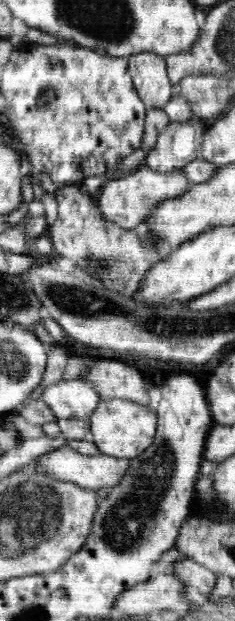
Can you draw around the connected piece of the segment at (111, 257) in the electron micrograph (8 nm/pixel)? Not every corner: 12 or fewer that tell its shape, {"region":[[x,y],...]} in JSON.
{"region":[[79,183],[55,192],[55,256],[134,297],[164,259],[150,233],[100,213]]}

